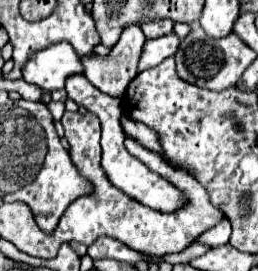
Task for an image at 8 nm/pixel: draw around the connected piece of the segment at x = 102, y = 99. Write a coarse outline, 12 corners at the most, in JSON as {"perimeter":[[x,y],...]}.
{"perimeter":[[82,73],[70,99],[100,117],[102,167],[112,185],[158,211],[182,193],[126,151],[122,101],[98,93]]}

